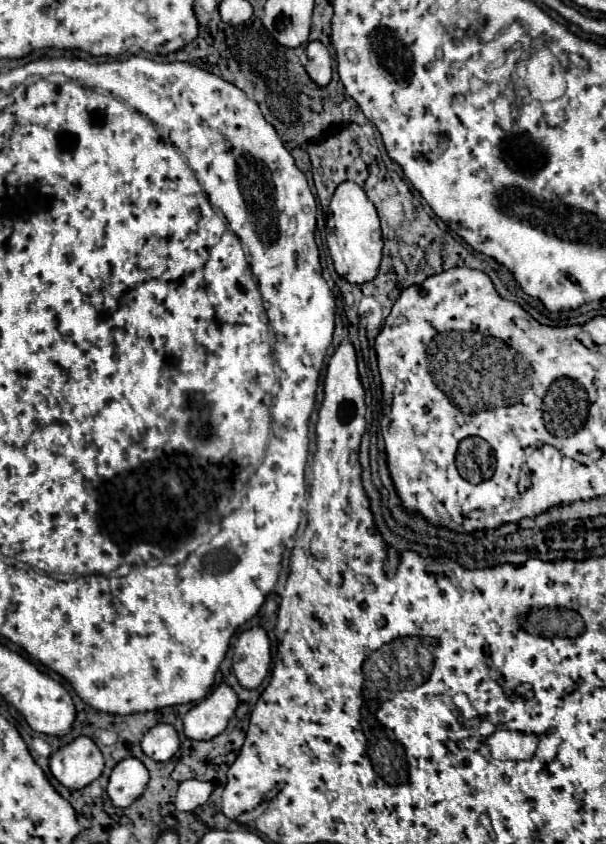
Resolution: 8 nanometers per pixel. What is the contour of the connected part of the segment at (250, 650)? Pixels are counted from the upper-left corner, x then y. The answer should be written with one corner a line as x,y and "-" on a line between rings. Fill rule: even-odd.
263,627
243,631
233,649
233,671
245,689
257,689
269,673
271,645

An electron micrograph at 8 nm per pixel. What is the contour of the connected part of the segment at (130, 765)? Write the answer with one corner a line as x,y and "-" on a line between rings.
127,757
113,767
107,785
107,795
115,807
129,807
143,793
147,781
147,767
137,757

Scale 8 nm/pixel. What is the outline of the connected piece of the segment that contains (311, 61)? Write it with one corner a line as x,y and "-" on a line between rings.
311,41
307,45
305,69
307,69
309,77
321,87
325,87
331,81
331,55
321,41

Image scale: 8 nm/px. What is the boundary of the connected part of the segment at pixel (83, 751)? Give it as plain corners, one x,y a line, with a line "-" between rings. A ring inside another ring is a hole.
87,735
73,739
69,745
51,755
51,773
67,789
81,789
101,777
103,755

